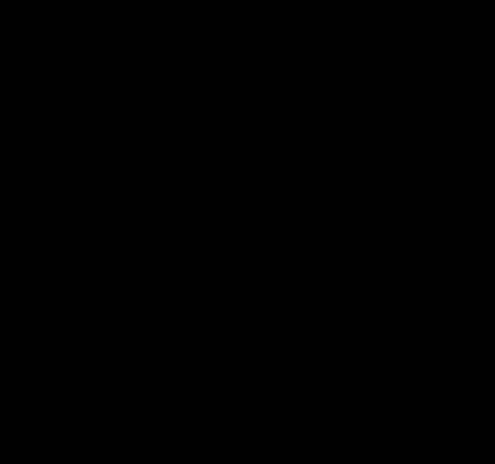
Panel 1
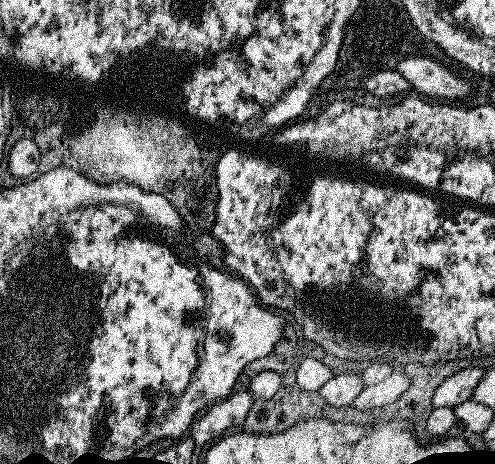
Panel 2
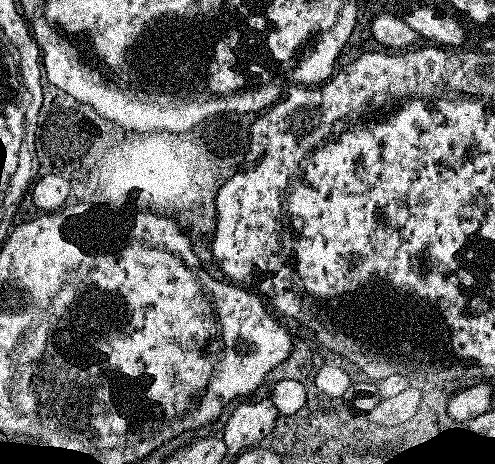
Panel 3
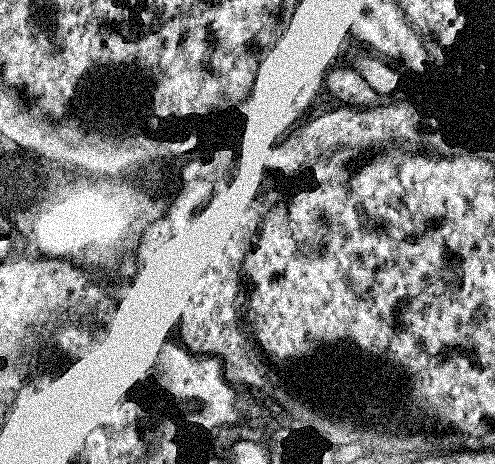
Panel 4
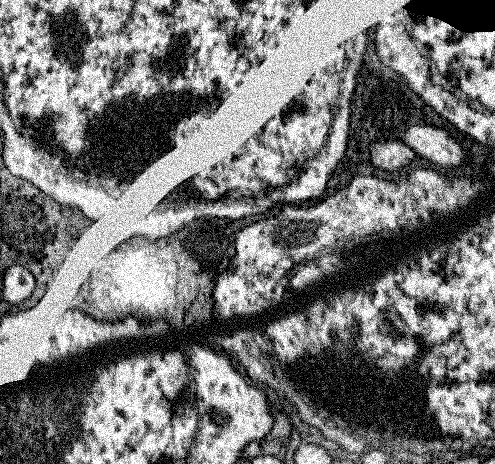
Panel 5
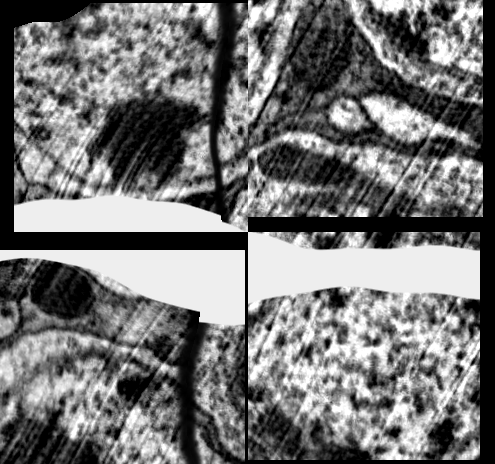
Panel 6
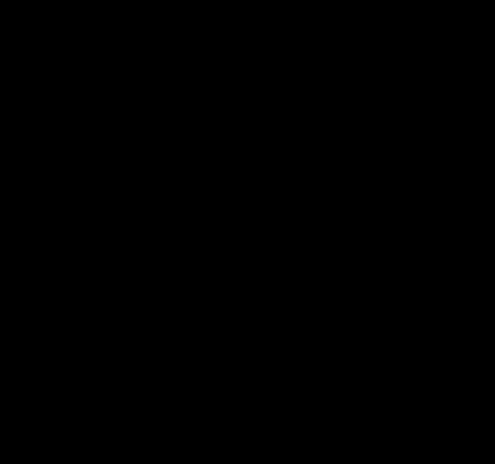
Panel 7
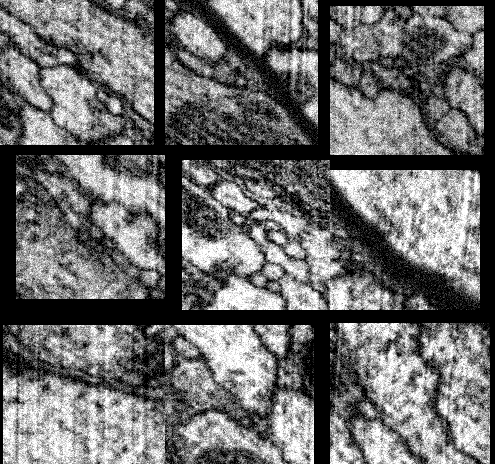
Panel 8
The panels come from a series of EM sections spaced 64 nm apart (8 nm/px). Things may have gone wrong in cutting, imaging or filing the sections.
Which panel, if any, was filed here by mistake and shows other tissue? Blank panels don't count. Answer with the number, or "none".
8

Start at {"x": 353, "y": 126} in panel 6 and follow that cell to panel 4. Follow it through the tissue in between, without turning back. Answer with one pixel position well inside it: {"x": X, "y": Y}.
{"x": 345, "y": 84}

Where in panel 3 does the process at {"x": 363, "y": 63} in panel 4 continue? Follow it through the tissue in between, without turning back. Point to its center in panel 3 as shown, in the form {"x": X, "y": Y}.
{"x": 437, "y": 27}

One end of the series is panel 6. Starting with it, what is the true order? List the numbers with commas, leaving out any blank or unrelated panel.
6, 2, 5, 3, 4

